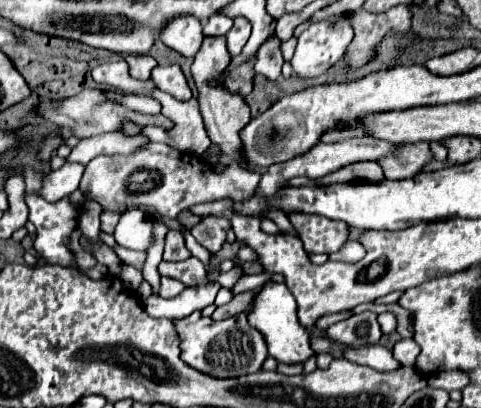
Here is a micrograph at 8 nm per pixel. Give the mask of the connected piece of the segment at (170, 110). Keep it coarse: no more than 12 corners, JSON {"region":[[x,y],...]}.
{"region":[[154,92],[174,127],[139,134],[180,152],[200,156],[212,144],[198,98],[180,102]]}

